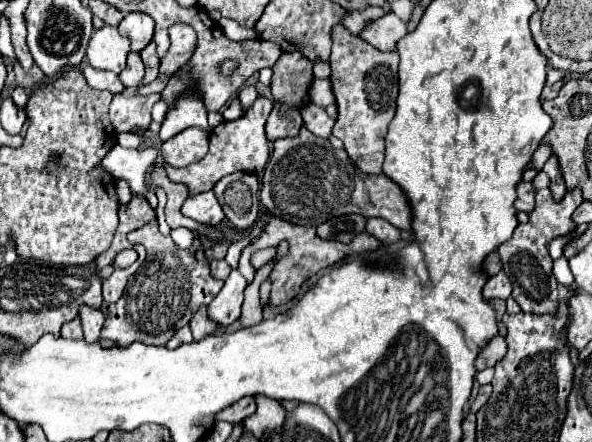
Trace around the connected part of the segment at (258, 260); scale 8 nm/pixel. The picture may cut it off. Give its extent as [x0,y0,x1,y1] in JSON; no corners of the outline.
[251,248,273,270]

